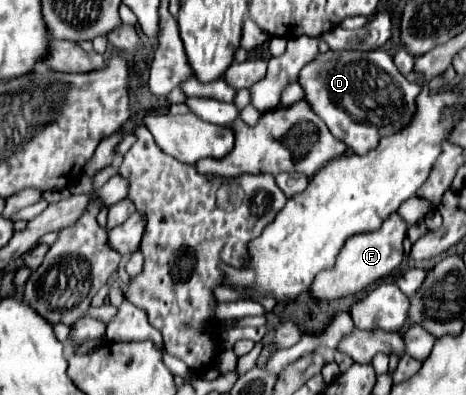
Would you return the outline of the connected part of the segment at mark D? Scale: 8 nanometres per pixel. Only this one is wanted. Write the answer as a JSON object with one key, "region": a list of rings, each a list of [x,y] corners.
{"region":[[[329,49],[327,53],[317,53],[317,57],[299,71],[299,85],[305,91],[305,101],[309,103],[311,111],[317,113],[325,121],[325,125],[329,127],[335,139],[343,141],[357,155],[367,153],[373,145],[377,145],[381,137],[403,129],[413,117],[415,97],[421,91],[417,89],[417,85],[409,83],[395,69],[393,59],[383,49],[375,49],[375,51],[333,51]]]}

